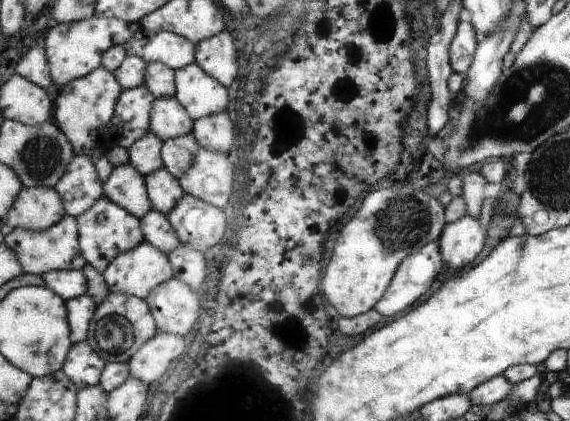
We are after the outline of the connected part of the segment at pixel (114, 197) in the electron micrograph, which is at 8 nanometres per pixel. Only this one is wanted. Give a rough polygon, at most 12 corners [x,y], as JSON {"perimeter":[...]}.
{"perimeter":[[132,164],[114,166],[104,196],[143,220],[152,208]]}

